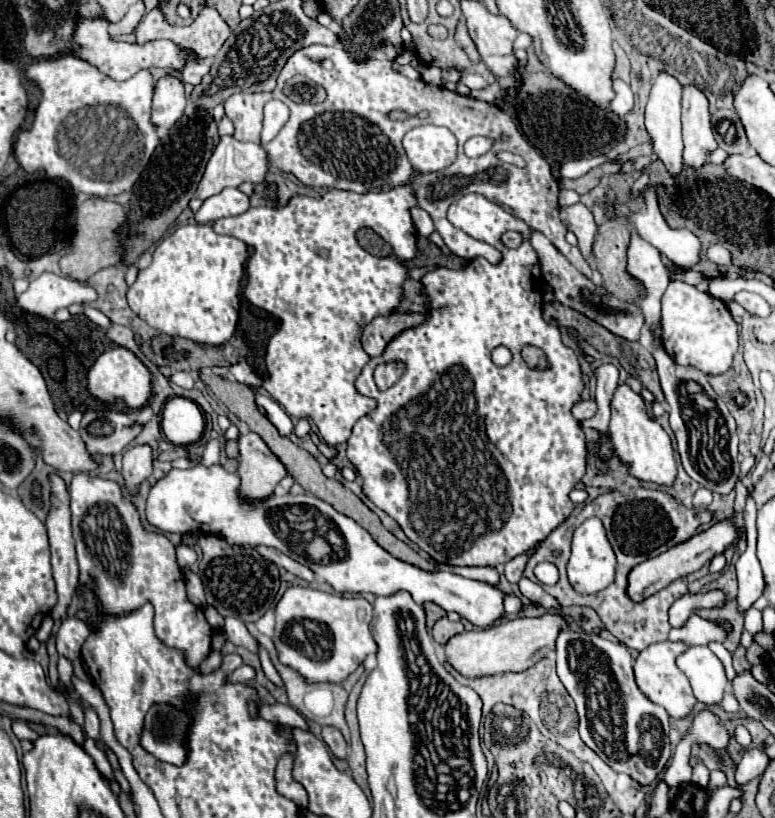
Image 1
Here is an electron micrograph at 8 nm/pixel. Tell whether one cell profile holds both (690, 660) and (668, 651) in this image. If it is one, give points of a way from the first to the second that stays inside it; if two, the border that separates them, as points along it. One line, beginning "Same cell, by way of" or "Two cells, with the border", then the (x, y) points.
Two cells, with the border (688, 645), (688, 649), (678, 656), (676, 664), (690, 681), (697, 701)

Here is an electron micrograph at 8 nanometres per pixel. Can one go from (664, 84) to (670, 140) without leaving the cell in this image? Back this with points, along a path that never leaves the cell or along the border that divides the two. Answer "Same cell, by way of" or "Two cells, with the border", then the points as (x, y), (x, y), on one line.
Same cell, by way of (666, 142)

